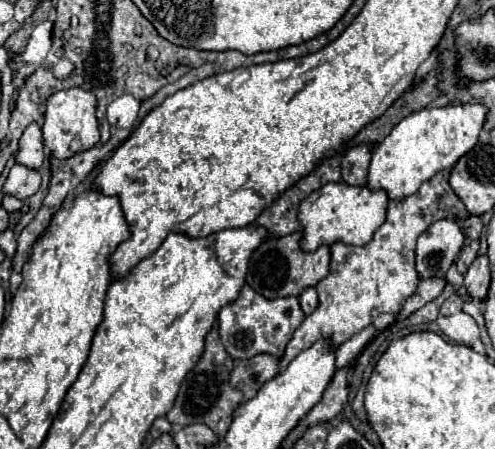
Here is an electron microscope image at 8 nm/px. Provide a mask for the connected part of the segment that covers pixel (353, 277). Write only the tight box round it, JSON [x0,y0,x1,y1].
[280,170,470,370]

